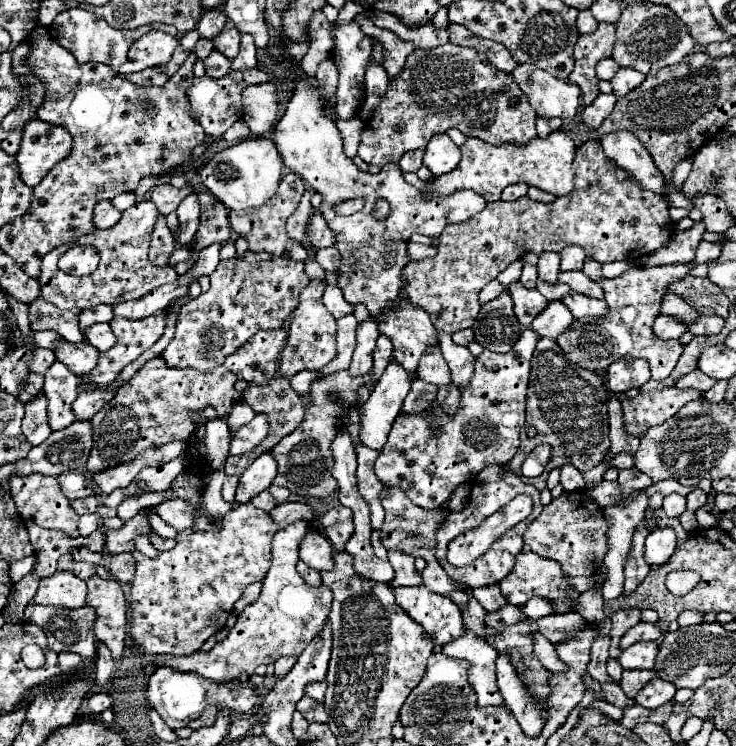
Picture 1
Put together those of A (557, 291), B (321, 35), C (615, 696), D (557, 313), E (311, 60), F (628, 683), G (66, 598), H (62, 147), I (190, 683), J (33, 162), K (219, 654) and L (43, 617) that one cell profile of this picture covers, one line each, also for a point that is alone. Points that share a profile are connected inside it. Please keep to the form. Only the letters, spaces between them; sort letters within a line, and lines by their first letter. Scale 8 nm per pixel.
A
B E
C
D
F
G
H J
I
K
L

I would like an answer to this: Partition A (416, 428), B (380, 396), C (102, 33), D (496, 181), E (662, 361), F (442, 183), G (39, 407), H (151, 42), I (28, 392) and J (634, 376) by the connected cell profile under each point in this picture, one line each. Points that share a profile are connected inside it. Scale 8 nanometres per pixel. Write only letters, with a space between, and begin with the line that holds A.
A
B
C
D F
E
G
H
I
J

